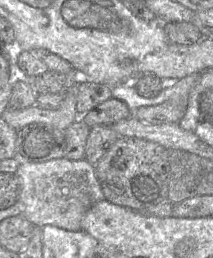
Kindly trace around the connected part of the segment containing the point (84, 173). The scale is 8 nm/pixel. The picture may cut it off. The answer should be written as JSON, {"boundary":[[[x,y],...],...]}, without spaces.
{"boundary":[[[62,157],[47,162],[22,161],[16,175],[20,184],[19,203],[23,206],[23,215],[35,226],[56,226],[69,231],[80,231],[86,212],[97,202],[104,200],[101,185],[96,176],[95,165],[85,159],[70,160]]]}

